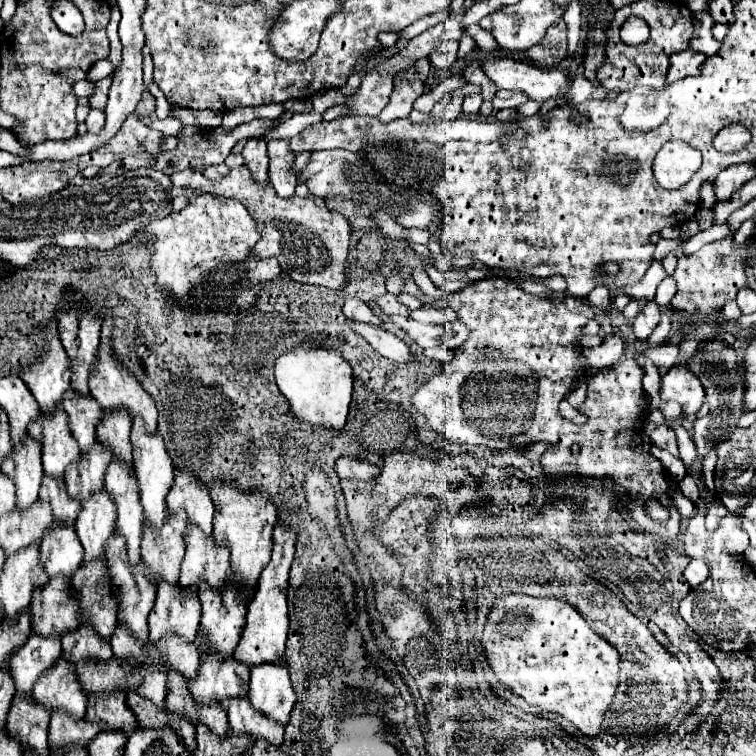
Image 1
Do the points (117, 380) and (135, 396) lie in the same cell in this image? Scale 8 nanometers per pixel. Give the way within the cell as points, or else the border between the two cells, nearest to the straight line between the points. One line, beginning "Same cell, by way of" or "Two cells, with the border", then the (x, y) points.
Same cell, by way of (124, 393)

